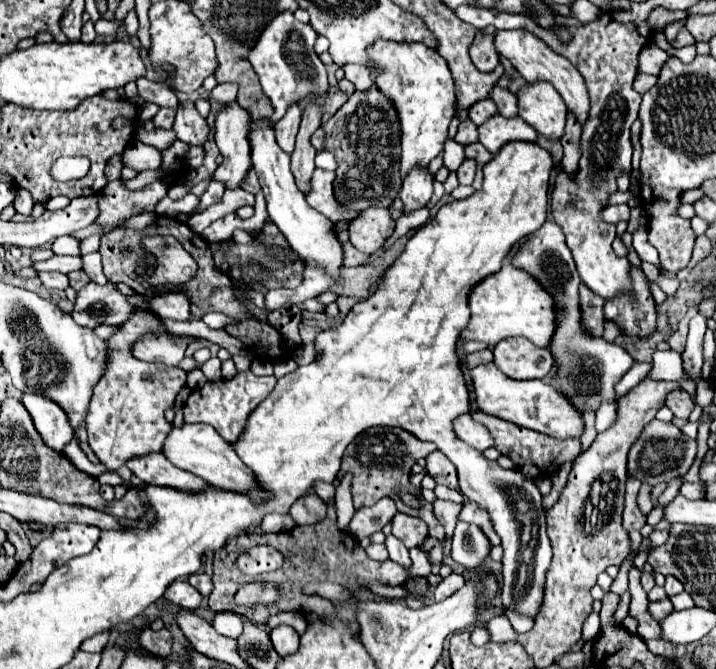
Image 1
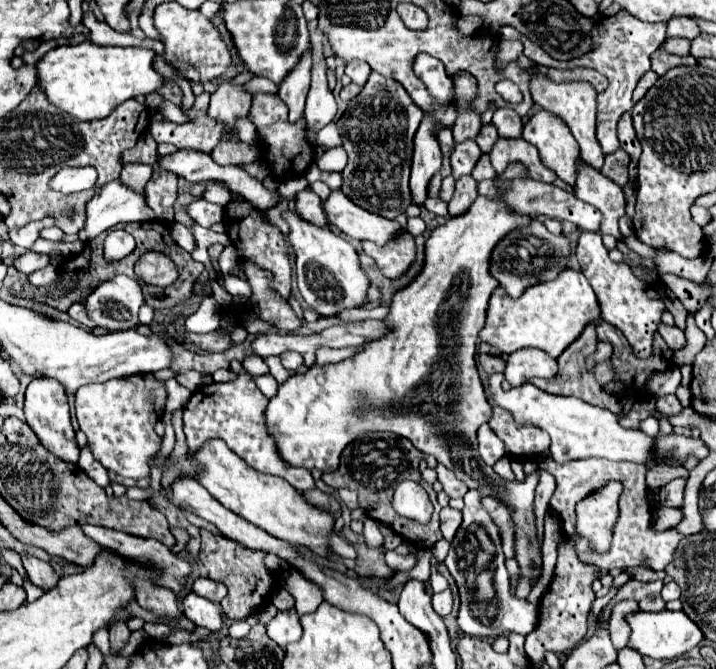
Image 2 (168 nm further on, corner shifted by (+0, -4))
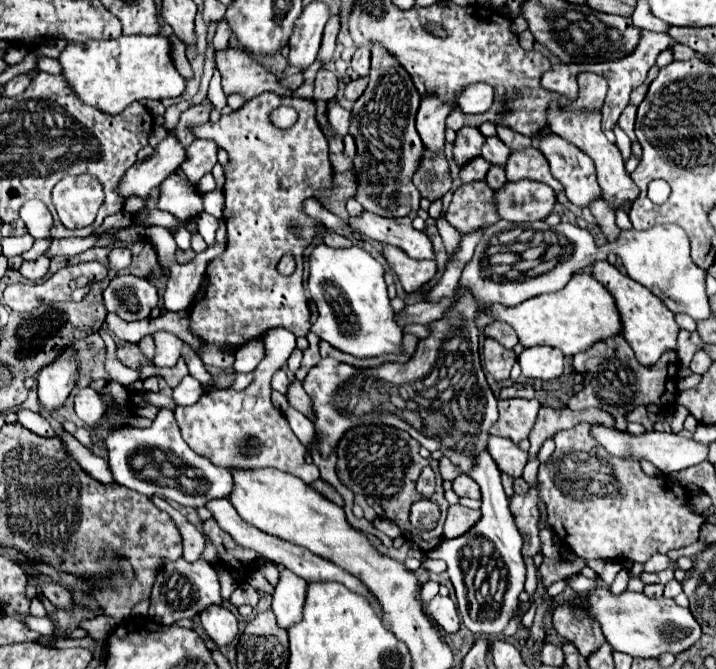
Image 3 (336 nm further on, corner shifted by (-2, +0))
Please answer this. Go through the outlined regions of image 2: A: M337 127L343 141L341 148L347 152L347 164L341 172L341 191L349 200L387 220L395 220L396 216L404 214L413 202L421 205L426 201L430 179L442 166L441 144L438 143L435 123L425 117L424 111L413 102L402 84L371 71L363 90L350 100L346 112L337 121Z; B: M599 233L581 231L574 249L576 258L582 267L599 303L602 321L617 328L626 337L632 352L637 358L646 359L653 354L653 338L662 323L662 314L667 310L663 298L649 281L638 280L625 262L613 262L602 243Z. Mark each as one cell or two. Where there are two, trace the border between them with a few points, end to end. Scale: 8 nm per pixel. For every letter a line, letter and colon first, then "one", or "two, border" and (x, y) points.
A: two, border (424, 117), (417, 125), (412, 141), (413, 150), (408, 187), (413, 201)
B: one

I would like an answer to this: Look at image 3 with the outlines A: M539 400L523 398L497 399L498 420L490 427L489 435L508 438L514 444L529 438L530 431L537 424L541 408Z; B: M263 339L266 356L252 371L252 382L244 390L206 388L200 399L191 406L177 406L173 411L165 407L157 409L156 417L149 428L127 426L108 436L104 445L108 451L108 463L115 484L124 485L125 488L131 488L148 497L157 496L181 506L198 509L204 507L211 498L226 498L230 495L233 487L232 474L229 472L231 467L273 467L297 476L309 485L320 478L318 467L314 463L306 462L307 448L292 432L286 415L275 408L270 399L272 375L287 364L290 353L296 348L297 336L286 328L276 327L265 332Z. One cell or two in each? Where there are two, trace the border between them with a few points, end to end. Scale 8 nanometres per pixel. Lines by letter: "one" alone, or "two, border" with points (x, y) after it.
A: one
B: two, border (173, 411), (183, 439), (197, 453), (213, 463), (228, 469)

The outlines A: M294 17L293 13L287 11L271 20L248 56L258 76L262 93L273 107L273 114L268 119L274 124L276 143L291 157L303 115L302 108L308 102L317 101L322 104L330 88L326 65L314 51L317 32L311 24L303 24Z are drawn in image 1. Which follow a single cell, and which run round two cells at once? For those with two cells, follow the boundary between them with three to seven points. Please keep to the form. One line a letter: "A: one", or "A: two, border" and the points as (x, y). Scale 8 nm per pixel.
A: two, border (301, 108), (297, 104), (293, 104), (274, 124)

